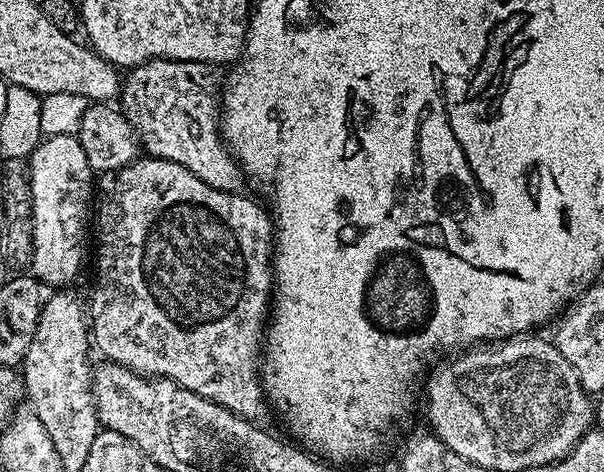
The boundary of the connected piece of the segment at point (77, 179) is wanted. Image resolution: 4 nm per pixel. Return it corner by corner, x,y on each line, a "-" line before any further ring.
76,135
42,138
27,162
33,202
32,274
45,285
69,285
85,263
85,238
91,235
91,204
95,199
95,172

